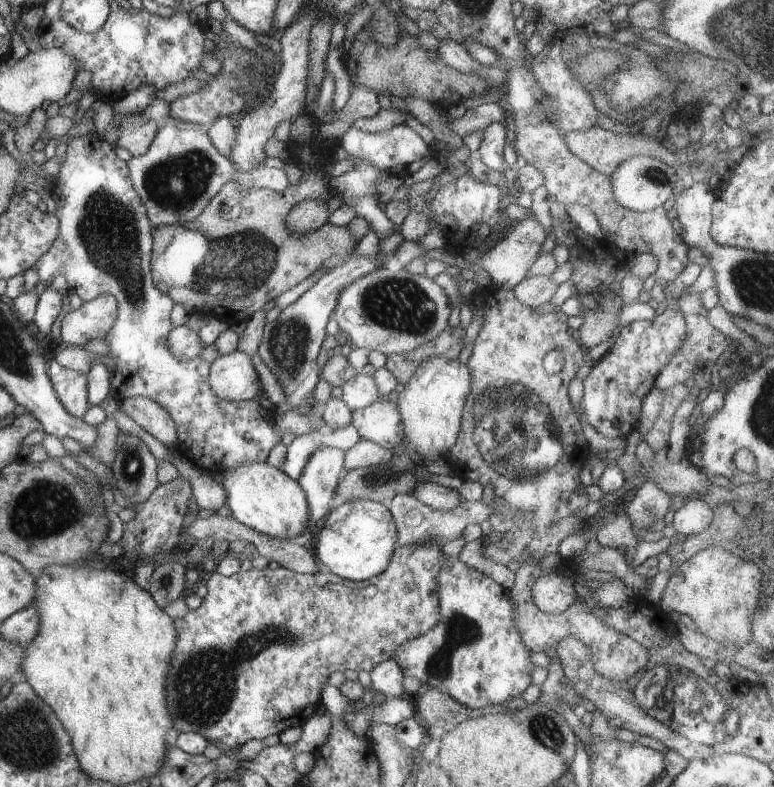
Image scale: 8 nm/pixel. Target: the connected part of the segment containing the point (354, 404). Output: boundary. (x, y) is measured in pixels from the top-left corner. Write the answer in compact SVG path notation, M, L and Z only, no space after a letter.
M358 372L342 385L341 399L352 411L366 408L380 398L376 379L372 375Z

